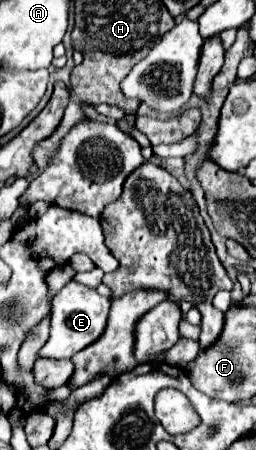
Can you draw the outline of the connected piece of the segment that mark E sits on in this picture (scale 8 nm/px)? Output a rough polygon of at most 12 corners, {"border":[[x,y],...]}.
{"border":[[69,282],[53,298],[43,358],[71,358],[105,330],[111,300]]}

